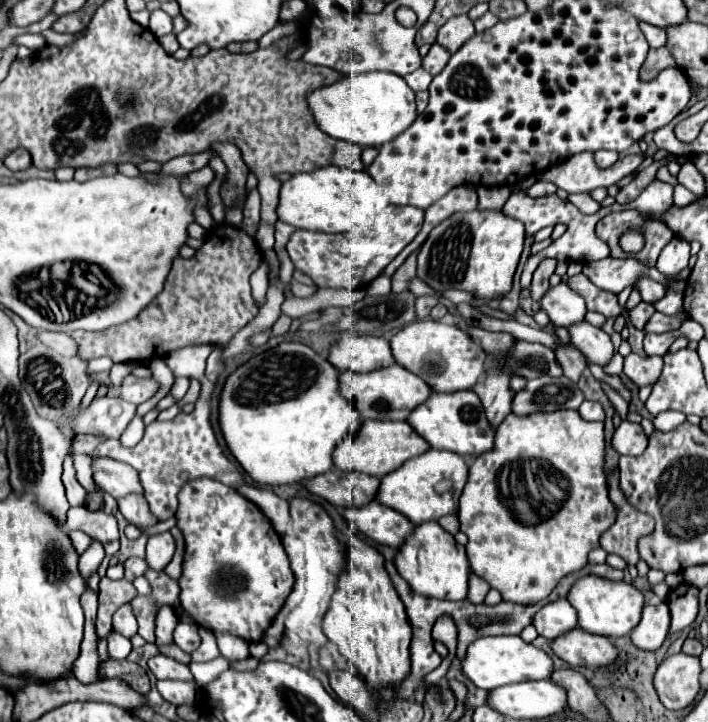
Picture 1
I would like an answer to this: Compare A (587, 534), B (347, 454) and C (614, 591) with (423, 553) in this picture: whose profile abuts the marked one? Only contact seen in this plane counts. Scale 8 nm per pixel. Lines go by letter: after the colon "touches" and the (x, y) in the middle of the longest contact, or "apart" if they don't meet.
A: touches (468, 560)
B: apart
C: apart

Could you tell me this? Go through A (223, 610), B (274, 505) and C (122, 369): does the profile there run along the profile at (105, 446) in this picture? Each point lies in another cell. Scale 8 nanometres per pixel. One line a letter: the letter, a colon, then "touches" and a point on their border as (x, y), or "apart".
A: touches (199, 478)
B: touches (243, 484)
C: apart

